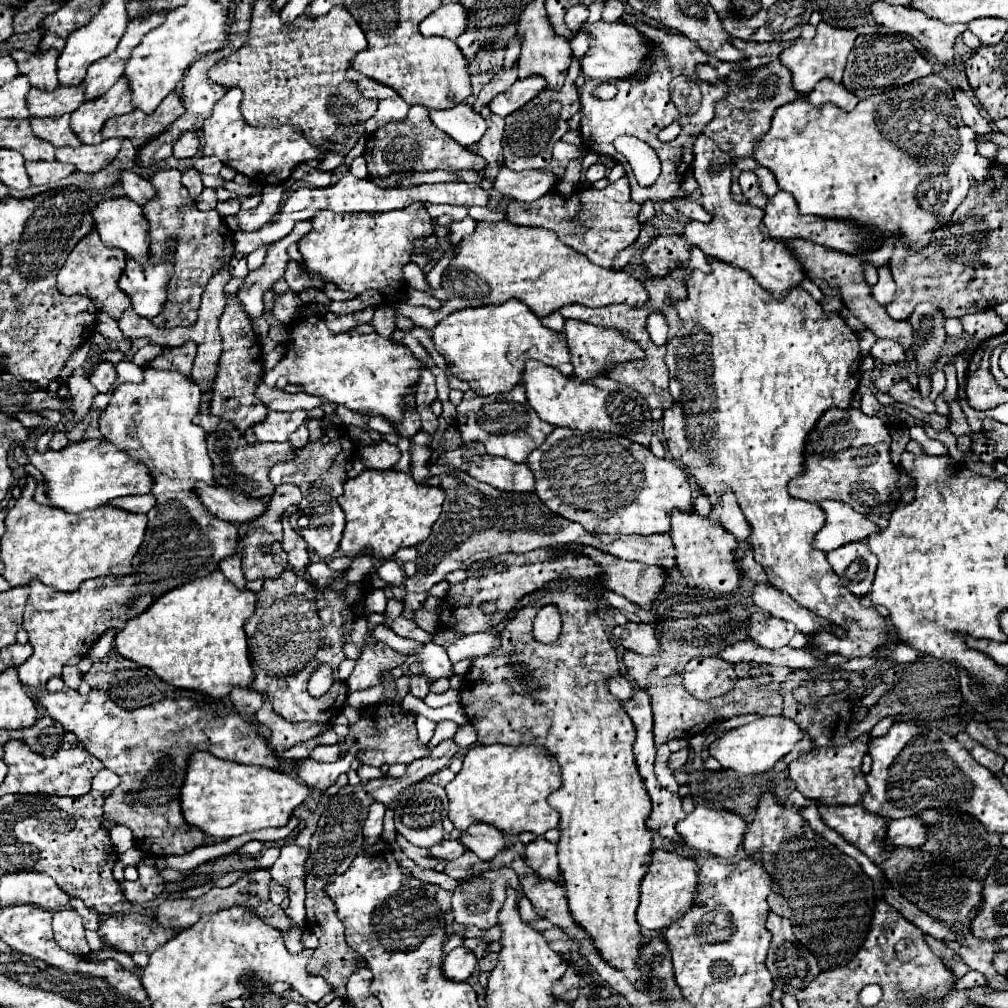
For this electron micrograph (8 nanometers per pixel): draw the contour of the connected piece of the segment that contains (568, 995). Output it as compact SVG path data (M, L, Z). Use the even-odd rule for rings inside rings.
M571 961L566 962L569 963L567 971L563 975L563 979L559 979L557 985L553 987L553 993L569 1003L569 1001L575 1001L575 997L579 993L580 977L576 973L573 963Z

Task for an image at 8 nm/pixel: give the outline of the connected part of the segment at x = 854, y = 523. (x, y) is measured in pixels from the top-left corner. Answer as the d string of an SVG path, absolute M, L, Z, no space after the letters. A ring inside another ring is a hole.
M823 501L821 507L827 515L827 521L815 537L815 543L813 543L815 549L829 553L841 545L847 545L853 541L863 541L869 535L879 531L879 527L873 521L869 521L865 515L857 513L847 503Z

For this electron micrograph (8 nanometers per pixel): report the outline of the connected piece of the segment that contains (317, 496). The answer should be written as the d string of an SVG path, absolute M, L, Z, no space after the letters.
M329 429L317 443L307 443L303 449L299 449L297 459L287 463L277 463L269 473L269 479L273 485L293 483L301 489L303 501L299 503L299 507L301 511L309 513L307 517L309 527L299 529L299 535L309 543L309 547L321 559L331 557L337 551L341 541L341 533L345 527L345 513L341 511L337 497L343 493L343 483L347 479L345 467L353 453L355 453L355 445L351 443L351 439L339 429Z

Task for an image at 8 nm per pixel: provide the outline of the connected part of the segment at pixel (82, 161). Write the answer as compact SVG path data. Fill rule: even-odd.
M107 139L99 145L79 145L79 147L59 147L55 151L57 161L75 165L81 173L97 173L103 167L107 167L119 153L121 141L119 139Z

